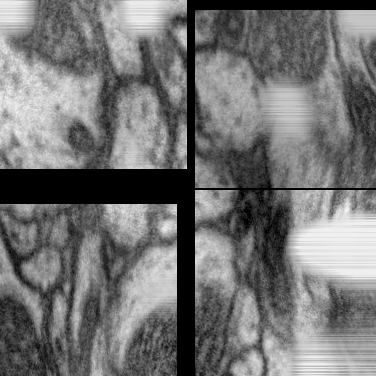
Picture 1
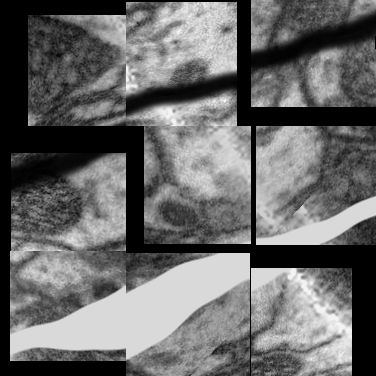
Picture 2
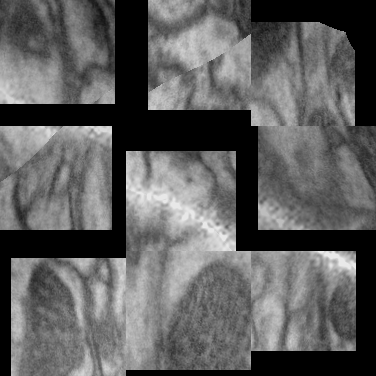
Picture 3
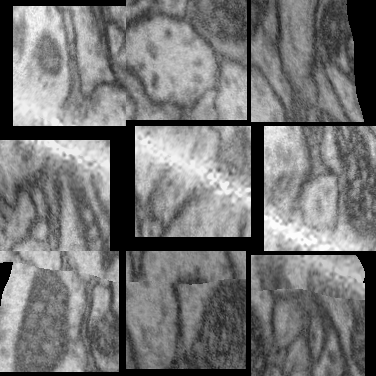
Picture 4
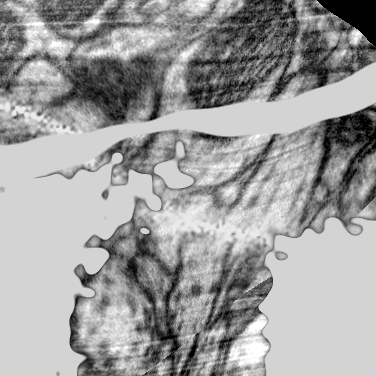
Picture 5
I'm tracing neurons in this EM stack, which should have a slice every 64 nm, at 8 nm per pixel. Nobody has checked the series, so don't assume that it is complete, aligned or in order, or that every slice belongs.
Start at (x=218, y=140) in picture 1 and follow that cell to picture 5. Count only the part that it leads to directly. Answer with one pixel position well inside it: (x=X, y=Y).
(x=122, y=324)

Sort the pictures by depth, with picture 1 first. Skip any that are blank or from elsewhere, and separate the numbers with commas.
1, 2, 3, 4, 5

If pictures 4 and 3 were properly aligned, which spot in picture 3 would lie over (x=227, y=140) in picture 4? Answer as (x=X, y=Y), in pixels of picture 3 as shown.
(x=223, y=180)

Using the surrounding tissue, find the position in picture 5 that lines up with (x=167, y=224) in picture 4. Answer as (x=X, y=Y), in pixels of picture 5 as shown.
(x=207, y=195)

